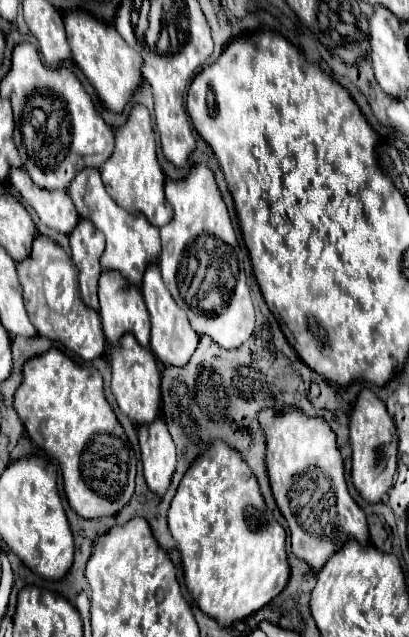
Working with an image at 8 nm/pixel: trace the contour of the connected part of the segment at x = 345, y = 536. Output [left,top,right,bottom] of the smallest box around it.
[260,410,368,570]

